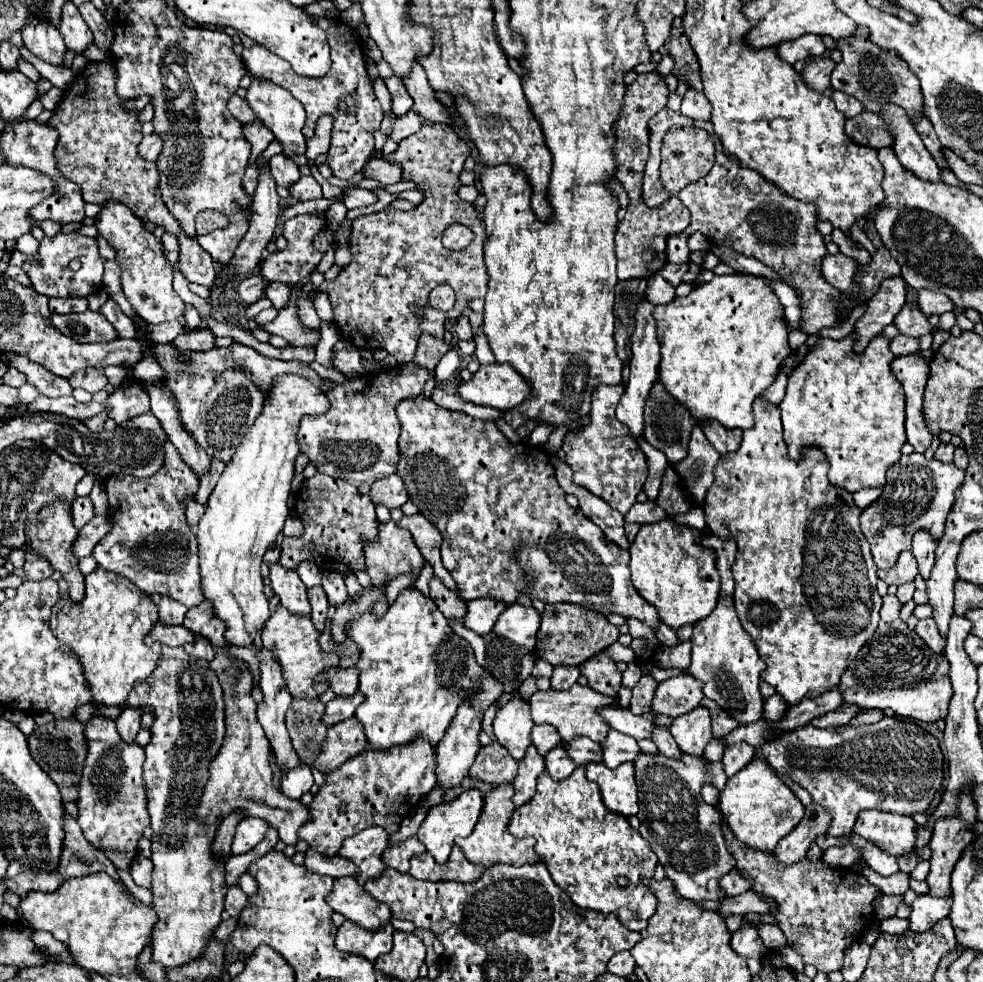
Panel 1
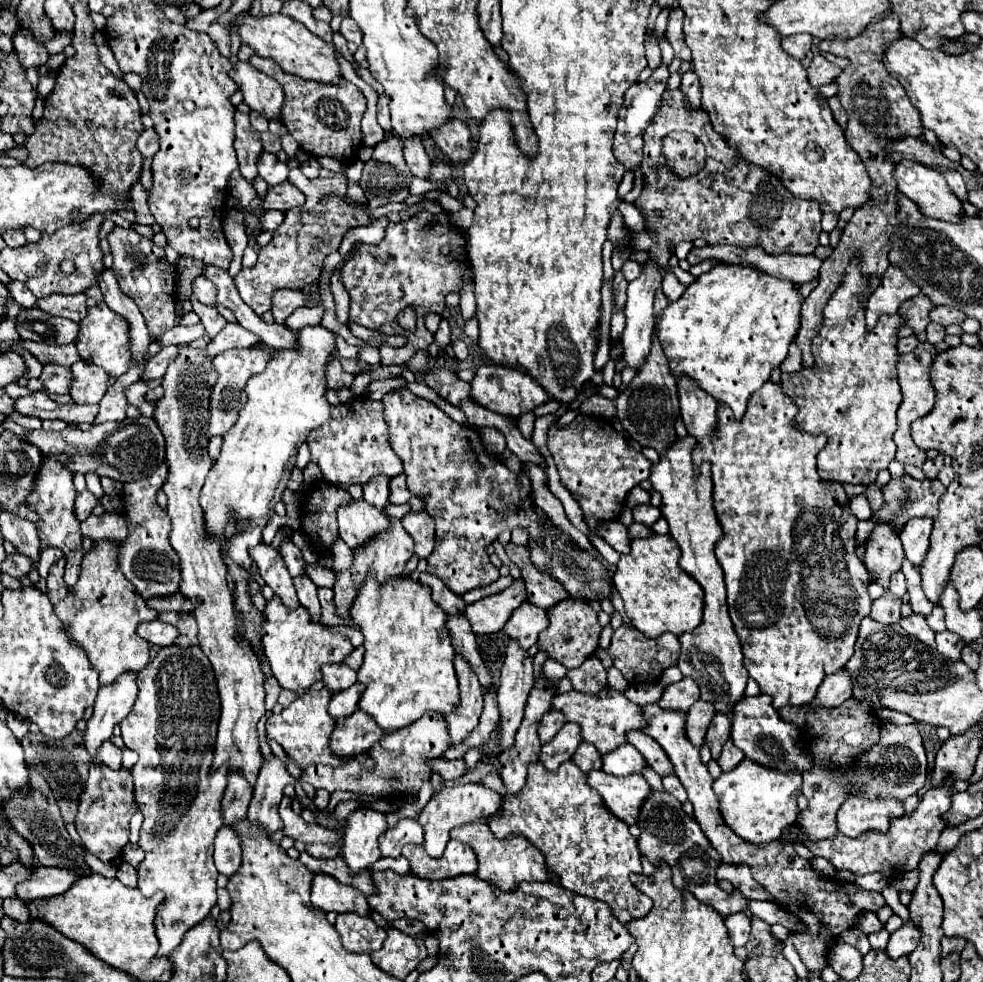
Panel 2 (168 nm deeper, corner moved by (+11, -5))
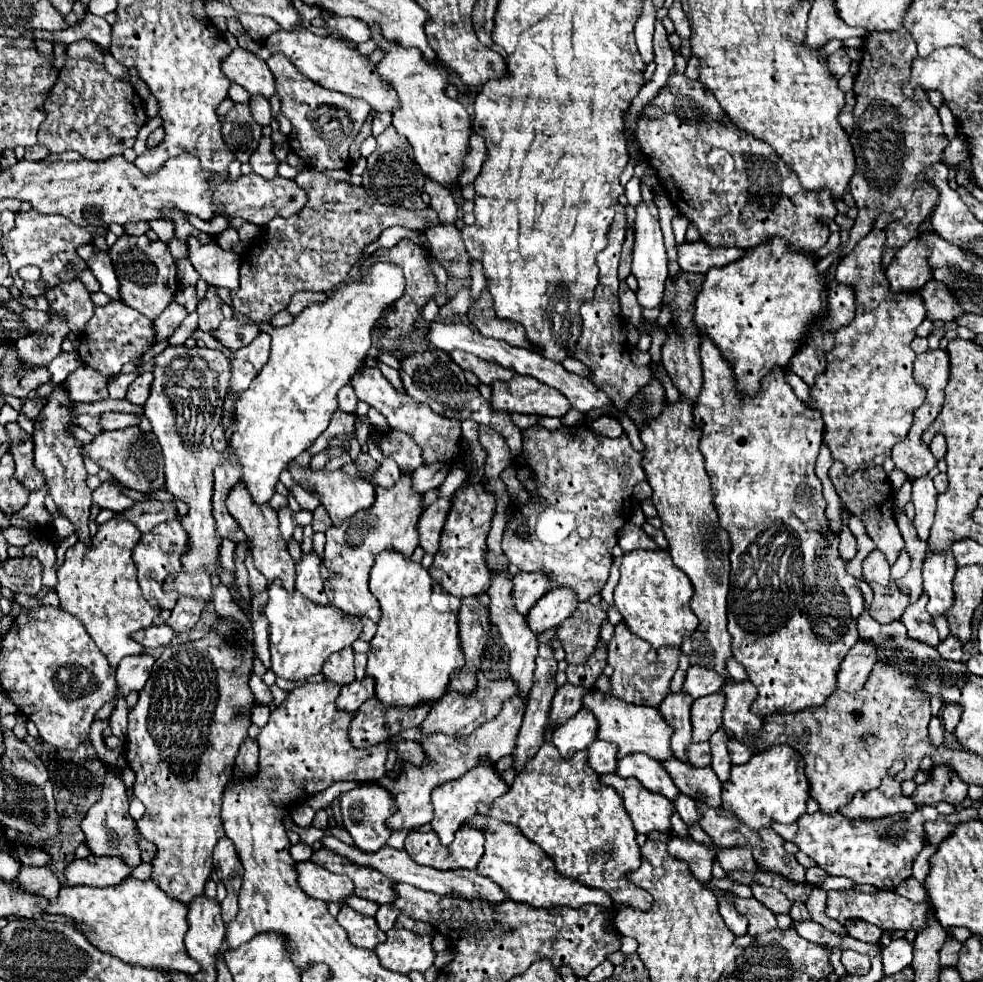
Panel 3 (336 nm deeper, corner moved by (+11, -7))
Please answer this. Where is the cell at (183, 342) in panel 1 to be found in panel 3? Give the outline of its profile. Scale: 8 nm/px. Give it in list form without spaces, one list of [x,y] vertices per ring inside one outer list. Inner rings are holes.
[[[143,373],[139,375],[127,389],[127,399],[135,405],[143,405],[149,397],[149,391],[151,391],[151,383],[153,383],[153,373]]]

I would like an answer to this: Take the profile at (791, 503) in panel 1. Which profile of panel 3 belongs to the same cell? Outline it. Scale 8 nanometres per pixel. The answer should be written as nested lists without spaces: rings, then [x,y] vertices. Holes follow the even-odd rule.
[[[701,341],[701,363],[703,363],[703,387],[701,387],[701,397],[697,401],[695,407],[695,415],[697,421],[701,421],[701,453],[705,457],[705,467],[711,479],[711,489],[713,489],[713,503],[715,503],[715,511],[719,517],[719,527],[725,529],[729,533],[731,539],[731,553],[729,553],[729,561],[731,561],[731,575],[729,575],[729,611],[727,611],[727,619],[729,619],[729,633],[733,637],[733,657],[737,663],[741,663],[749,675],[749,681],[757,687],[759,697],[755,699],[753,705],[753,713],[757,715],[773,715],[773,713],[797,713],[801,709],[807,707],[815,707],[815,705],[823,705],[825,699],[835,691],[835,675],[839,669],[841,659],[849,653],[849,649],[859,641],[857,637],[857,619],[861,613],[865,613],[865,599],[863,593],[859,591],[859,579],[853,577],[851,573],[847,573],[847,565],[849,561],[841,559],[839,555],[839,547],[835,547],[835,543],[831,545],[829,537],[839,537],[837,533],[831,531],[827,517],[825,517],[825,509],[827,509],[827,501],[823,497],[823,487],[821,481],[815,475],[815,461],[821,449],[821,441],[823,441],[823,421],[821,415],[813,409],[809,409],[803,401],[799,401],[793,393],[793,389],[787,385],[785,381],[785,371],[783,369],[775,369],[773,373],[769,373],[769,377],[761,379],[761,389],[757,393],[757,397],[753,401],[741,401],[741,397],[737,397],[737,393],[733,393],[733,373],[729,373],[729,365],[725,365],[725,359],[717,353],[717,349],[713,349],[713,345],[709,345],[709,341]],[[797,541],[797,543],[795,543]],[[805,599],[811,599],[811,603],[807,605]]]

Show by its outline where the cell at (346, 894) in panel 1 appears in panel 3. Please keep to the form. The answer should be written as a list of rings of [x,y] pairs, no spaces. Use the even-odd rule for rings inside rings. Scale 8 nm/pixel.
[[[303,861],[297,865],[299,873],[299,885],[301,889],[319,901],[325,903],[339,903],[343,905],[347,897],[355,895],[355,885],[345,875],[333,875],[327,869],[313,865],[311,861]]]

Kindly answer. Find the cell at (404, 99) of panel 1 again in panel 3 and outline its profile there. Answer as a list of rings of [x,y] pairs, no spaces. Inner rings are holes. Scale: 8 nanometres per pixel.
[[[375,113],[373,119],[373,137],[379,137],[391,125],[391,113]]]

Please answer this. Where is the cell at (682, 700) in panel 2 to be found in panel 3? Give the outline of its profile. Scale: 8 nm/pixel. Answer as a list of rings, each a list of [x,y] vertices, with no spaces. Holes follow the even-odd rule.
[[[689,667],[681,693],[687,693],[691,699],[699,699],[709,693],[717,693],[721,687],[723,687],[723,681],[721,677],[717,677],[717,673],[709,673],[707,669]]]

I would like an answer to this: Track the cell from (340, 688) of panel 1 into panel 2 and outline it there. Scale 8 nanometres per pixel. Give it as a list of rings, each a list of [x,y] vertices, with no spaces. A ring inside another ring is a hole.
[[[329,663],[321,671],[323,671],[323,683],[331,693],[349,689],[357,681],[357,673],[347,663]]]

